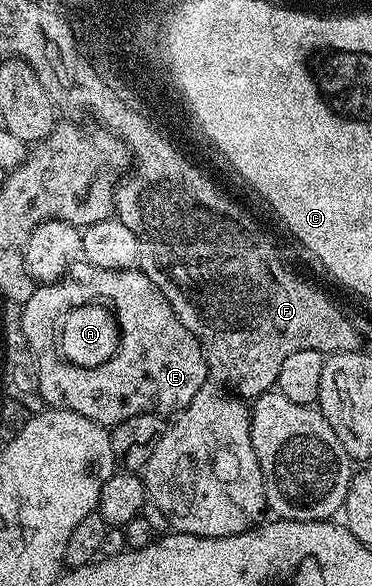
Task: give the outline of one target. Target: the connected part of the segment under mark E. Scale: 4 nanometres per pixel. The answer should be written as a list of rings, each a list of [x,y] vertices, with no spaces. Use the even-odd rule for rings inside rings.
[[[80,262],[73,265],[57,282],[38,285],[33,298],[29,298],[29,302],[22,305],[21,330],[25,330],[25,342],[29,342],[29,350],[33,350],[35,355],[35,365],[39,371],[39,393],[43,396],[44,405],[51,408],[64,408],[66,412],[81,414],[104,426],[114,426],[146,412],[154,412],[167,418],[182,412],[185,406],[189,406],[189,402],[193,402],[193,394],[197,394],[197,390],[201,390],[208,383],[207,363],[201,354],[197,338],[193,338],[193,334],[189,334],[189,330],[185,330],[185,326],[179,323],[177,314],[173,306],[169,306],[163,291],[153,286],[153,282],[149,282],[144,272],[136,271],[135,268],[101,270],[92,264]],[[134,300],[139,305],[131,309],[130,304]],[[98,303],[110,306],[119,324],[121,343],[115,352],[115,359],[96,368],[68,364],[59,355],[57,347],[59,326],[77,306]],[[158,344],[159,352],[151,352]]]

